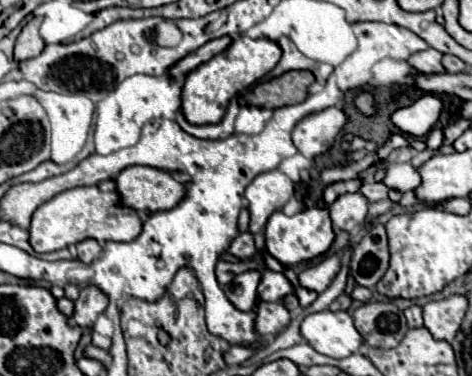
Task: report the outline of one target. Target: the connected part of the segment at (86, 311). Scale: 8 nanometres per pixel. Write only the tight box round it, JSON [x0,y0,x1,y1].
[67,287,107,329]

